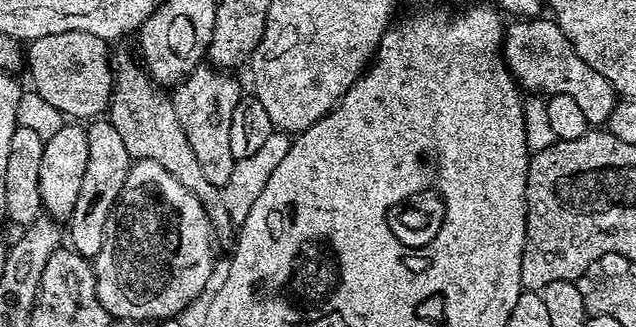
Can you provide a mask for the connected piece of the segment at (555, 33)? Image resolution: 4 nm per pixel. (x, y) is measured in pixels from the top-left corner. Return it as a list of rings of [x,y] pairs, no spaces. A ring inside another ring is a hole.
[[[527,17],[525,20],[511,22],[511,26],[509,23],[504,30],[502,56],[519,87],[538,96],[572,96],[591,127],[605,127],[616,101],[612,84],[608,84],[608,80],[604,80],[604,76],[596,72],[596,68],[588,68],[588,64],[584,64],[584,60],[576,56],[576,48],[572,48],[568,36],[564,36],[553,17]]]

